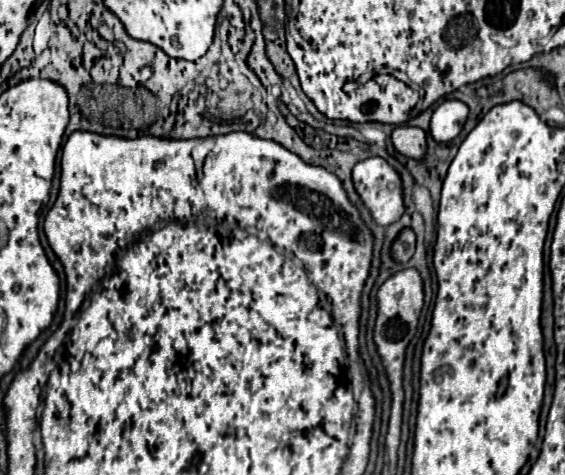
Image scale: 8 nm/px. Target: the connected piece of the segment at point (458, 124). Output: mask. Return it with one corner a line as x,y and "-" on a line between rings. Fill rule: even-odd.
444,100
432,114
430,120
430,134
436,142
450,142
454,140
470,114
470,108
462,100

